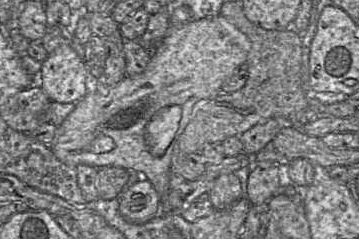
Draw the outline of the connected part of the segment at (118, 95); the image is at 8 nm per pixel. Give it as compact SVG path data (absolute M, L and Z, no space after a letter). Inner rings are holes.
M218 16L202 18L184 25L169 25L160 44L152 52L146 69L138 76L125 76L113 87L90 84L86 80L87 94L75 103L74 110L56 128L50 148L64 164L77 166L85 164L95 168L122 167L141 173L157 191L160 200L170 192L171 161L180 135L190 122L194 111L205 100L221 93L222 85L241 67L245 67L247 52L237 45L218 23ZM176 105L181 108L181 118L174 138L163 156L153 156L145 141L148 122L163 108Z

